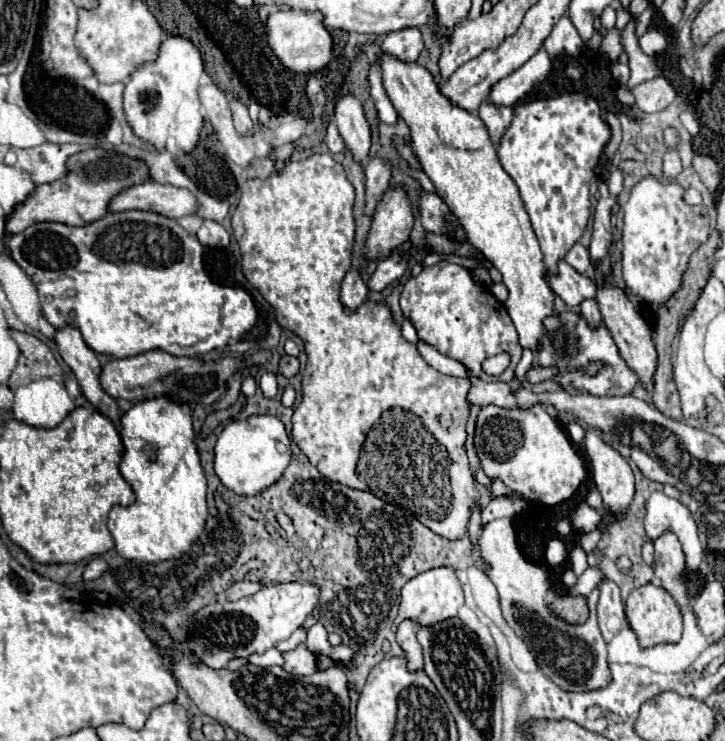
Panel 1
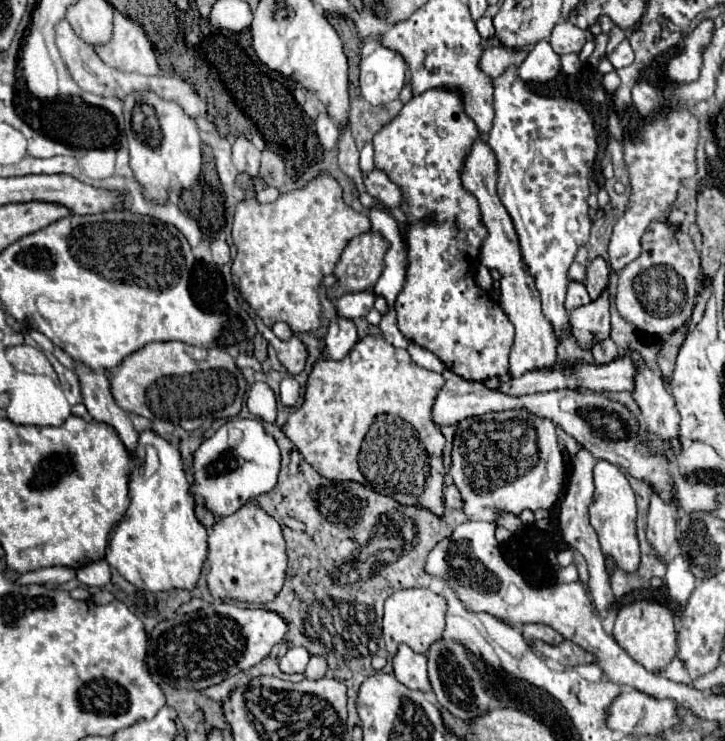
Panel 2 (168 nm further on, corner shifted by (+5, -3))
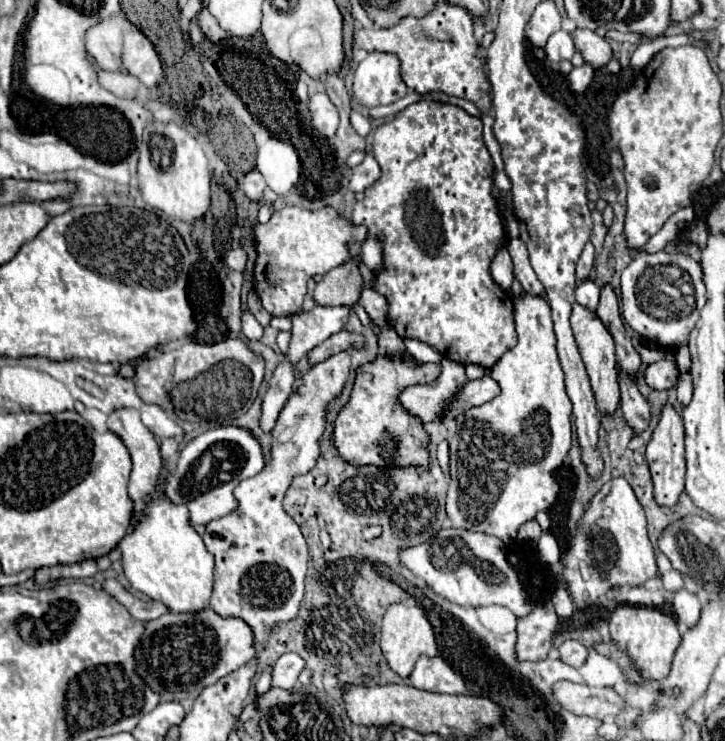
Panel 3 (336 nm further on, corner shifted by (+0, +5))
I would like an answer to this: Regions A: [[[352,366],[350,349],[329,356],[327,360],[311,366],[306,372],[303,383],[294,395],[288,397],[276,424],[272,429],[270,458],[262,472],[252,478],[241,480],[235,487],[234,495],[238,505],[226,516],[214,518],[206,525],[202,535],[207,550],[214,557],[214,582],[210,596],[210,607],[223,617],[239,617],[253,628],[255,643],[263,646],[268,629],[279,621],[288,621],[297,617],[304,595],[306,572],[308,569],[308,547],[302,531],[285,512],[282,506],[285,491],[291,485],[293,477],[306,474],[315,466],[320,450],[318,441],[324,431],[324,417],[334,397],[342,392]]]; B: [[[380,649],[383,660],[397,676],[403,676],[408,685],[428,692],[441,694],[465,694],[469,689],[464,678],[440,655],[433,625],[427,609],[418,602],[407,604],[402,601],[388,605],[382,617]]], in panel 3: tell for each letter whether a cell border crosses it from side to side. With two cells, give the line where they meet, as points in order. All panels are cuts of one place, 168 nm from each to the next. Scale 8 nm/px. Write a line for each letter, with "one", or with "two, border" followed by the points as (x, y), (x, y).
A: one
B: two, border (437, 655), (422, 654), (415, 661), (406, 681)

